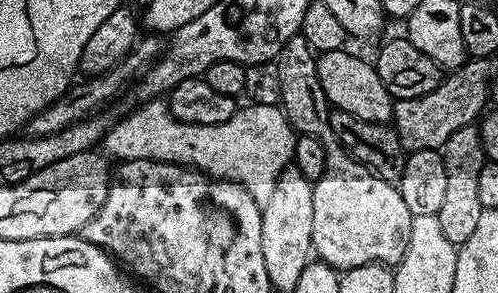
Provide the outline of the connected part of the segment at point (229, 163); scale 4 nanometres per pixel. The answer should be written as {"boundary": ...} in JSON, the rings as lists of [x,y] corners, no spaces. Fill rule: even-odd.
{"boundary":[[[158,98],[151,99],[138,107],[142,108],[136,109],[127,120],[120,121],[115,128],[114,125],[112,128],[112,136],[114,132],[115,138],[118,139],[114,148],[119,152],[122,160],[163,160],[169,164],[184,164],[197,168],[208,176],[220,180],[232,180],[235,184],[244,185],[248,194],[259,202],[271,197],[278,177],[291,163],[296,136],[281,107],[251,103],[248,108],[239,107],[238,111],[232,114],[232,118],[228,118],[228,122],[216,126],[180,122],[170,113],[169,103]]]}

